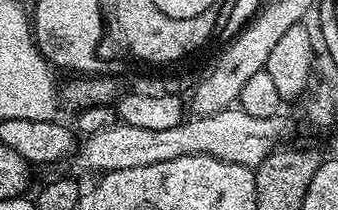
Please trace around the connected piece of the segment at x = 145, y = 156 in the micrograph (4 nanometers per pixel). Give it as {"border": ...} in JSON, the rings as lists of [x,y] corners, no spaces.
{"border":[[[230,107],[215,115],[190,116],[188,119],[180,121],[175,127],[163,131],[151,131],[143,127],[131,127],[118,123],[98,133],[88,134],[80,142],[75,158],[77,157],[79,168],[98,169],[98,174],[101,175],[115,171],[127,171],[131,167],[151,167],[151,163],[167,163],[167,159],[179,159],[183,155],[207,155],[231,163],[256,167],[263,163],[270,152],[286,140],[284,137],[289,133],[289,125],[283,118],[284,116],[278,115],[267,119],[255,119],[243,112],[240,107]]]}

